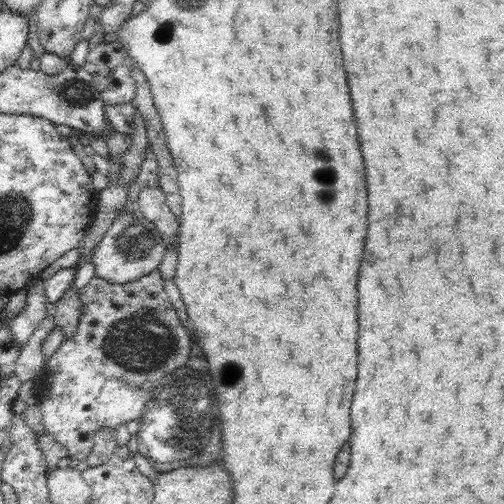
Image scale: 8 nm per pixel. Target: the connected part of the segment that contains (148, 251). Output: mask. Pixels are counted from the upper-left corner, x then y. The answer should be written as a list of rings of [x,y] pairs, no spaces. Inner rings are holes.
[[[120,213],[94,248],[91,262],[98,277],[113,283],[125,283],[136,281],[159,268],[166,250],[167,244],[162,234],[144,215]]]

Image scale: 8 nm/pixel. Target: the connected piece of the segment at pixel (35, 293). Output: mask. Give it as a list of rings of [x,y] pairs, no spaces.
[[[40,277],[27,286],[27,299],[24,309],[11,320],[10,333],[12,333],[12,339],[16,343],[20,343],[22,348],[46,318],[48,297],[44,292],[44,282],[45,280]]]

